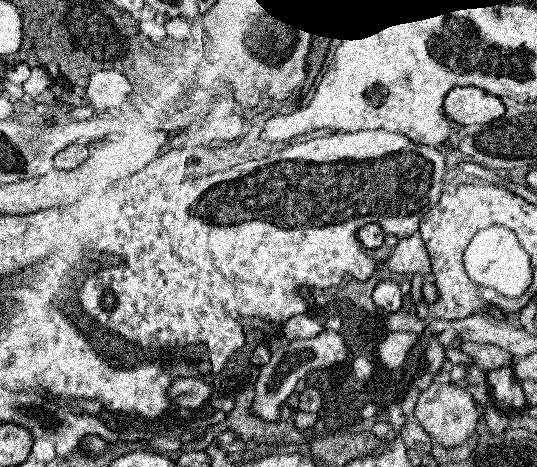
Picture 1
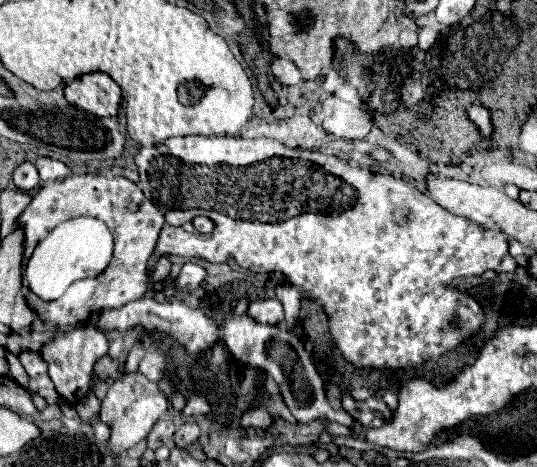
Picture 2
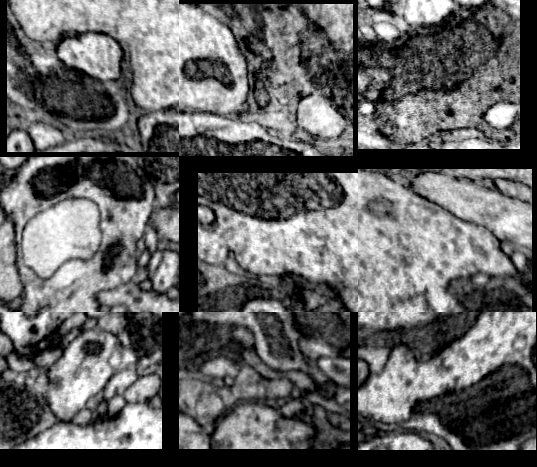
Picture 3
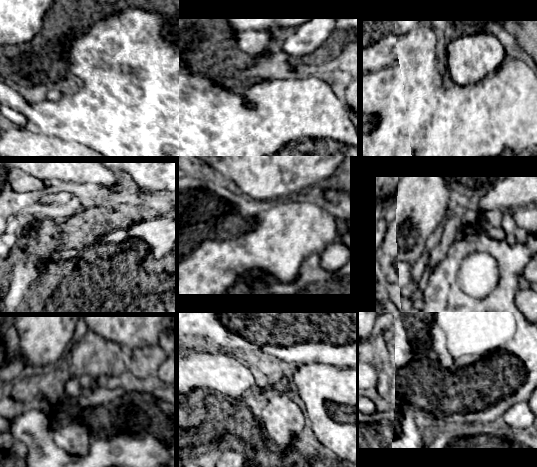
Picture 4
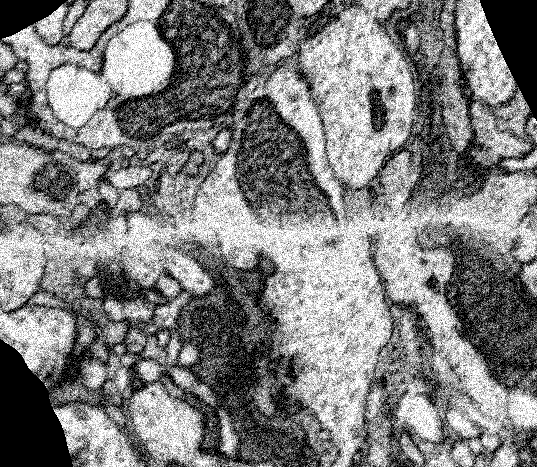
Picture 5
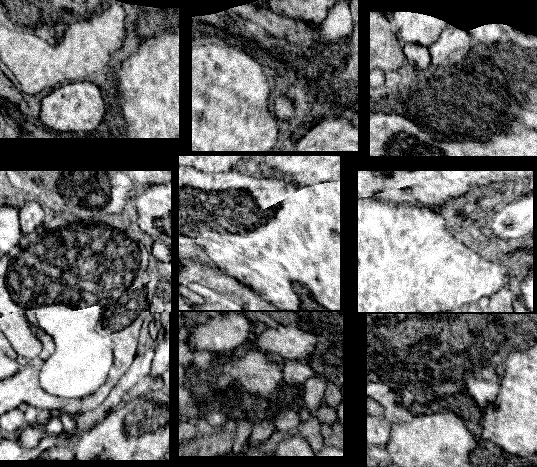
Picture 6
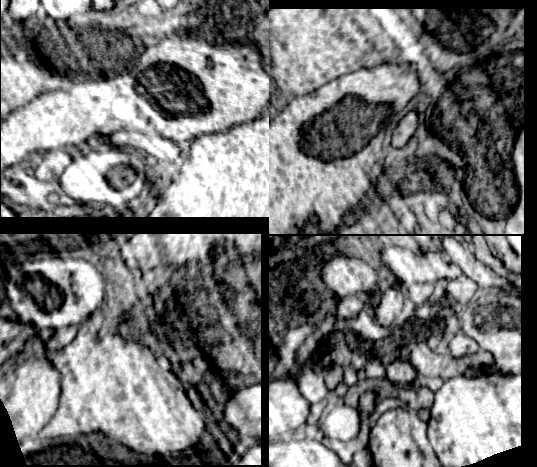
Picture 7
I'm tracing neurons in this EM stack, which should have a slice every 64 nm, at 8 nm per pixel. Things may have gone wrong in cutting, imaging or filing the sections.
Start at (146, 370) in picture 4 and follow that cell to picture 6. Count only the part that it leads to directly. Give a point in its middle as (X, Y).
(203, 449)

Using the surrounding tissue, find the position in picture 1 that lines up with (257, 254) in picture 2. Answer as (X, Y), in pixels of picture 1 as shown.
(320, 271)

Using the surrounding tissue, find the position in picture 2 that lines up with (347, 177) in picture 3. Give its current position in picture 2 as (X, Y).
(347, 176)

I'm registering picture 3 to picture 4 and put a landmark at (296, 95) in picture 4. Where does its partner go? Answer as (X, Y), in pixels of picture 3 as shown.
(270, 262)

